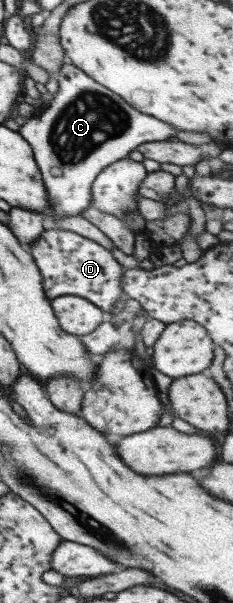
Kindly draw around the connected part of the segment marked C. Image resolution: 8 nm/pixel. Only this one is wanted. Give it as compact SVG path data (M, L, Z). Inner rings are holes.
M69 63L58 68L57 80L59 90L53 93L50 103L44 105L30 121L18 127L18 135L31 147L53 215L63 218L80 216L83 209L91 206L90 186L104 167L126 158L141 143L172 139L175 130L168 123L132 109L119 95L113 94Z

